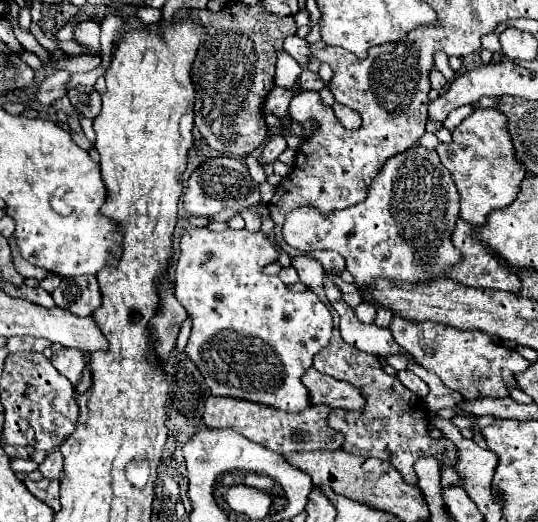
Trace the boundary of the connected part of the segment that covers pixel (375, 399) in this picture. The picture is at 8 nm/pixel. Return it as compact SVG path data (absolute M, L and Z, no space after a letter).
M329 308L329 310L333 314L333 322L335 322L333 336L329 340L329 346L325 346L315 356L313 368L319 370L321 374L329 374L337 380L355 384L365 396L365 408L361 412L333 410L329 414L329 426L345 436L343 450L349 454L365 456L365 458L375 456L381 460L389 460L399 470L403 480L409 484L417 484L417 474L413 470L413 464L421 456L433 456L433 458L437 458L439 466L455 468L455 464L457 464L455 444L451 444L447 438L435 440L429 436L429 428L427 428L429 410L425 406L421 406L421 404L425 404L423 398L417 398L413 392L409 392L397 380L397 376L385 374L381 370L381 362L377 356L357 352L357 348L353 348L351 344L345 344L345 340L341 340L341 334L339 334L339 316L333 308Z

